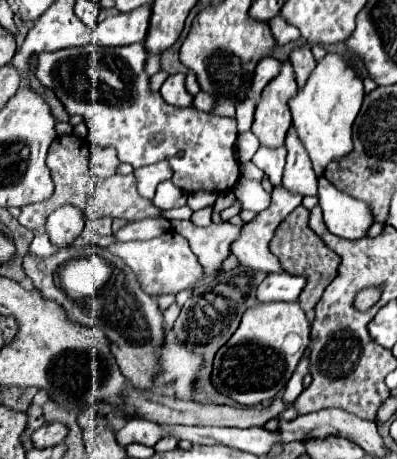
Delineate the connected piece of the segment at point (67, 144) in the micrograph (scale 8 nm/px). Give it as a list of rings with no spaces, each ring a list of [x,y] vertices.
[[[57,136],[57,140],[49,148],[47,156],[47,166],[51,170],[51,178],[55,184],[53,196],[43,202],[27,204],[21,208],[21,216],[17,218],[25,228],[35,230],[45,226],[47,216],[63,206],[63,204],[75,204],[83,210],[85,218],[101,218],[101,216],[111,216],[111,218],[121,218],[121,220],[141,220],[141,218],[159,218],[161,210],[147,198],[143,198],[137,192],[135,180],[131,176],[121,176],[113,174],[109,178],[99,178],[89,170],[89,156],[91,148],[89,142],[77,136]]]

